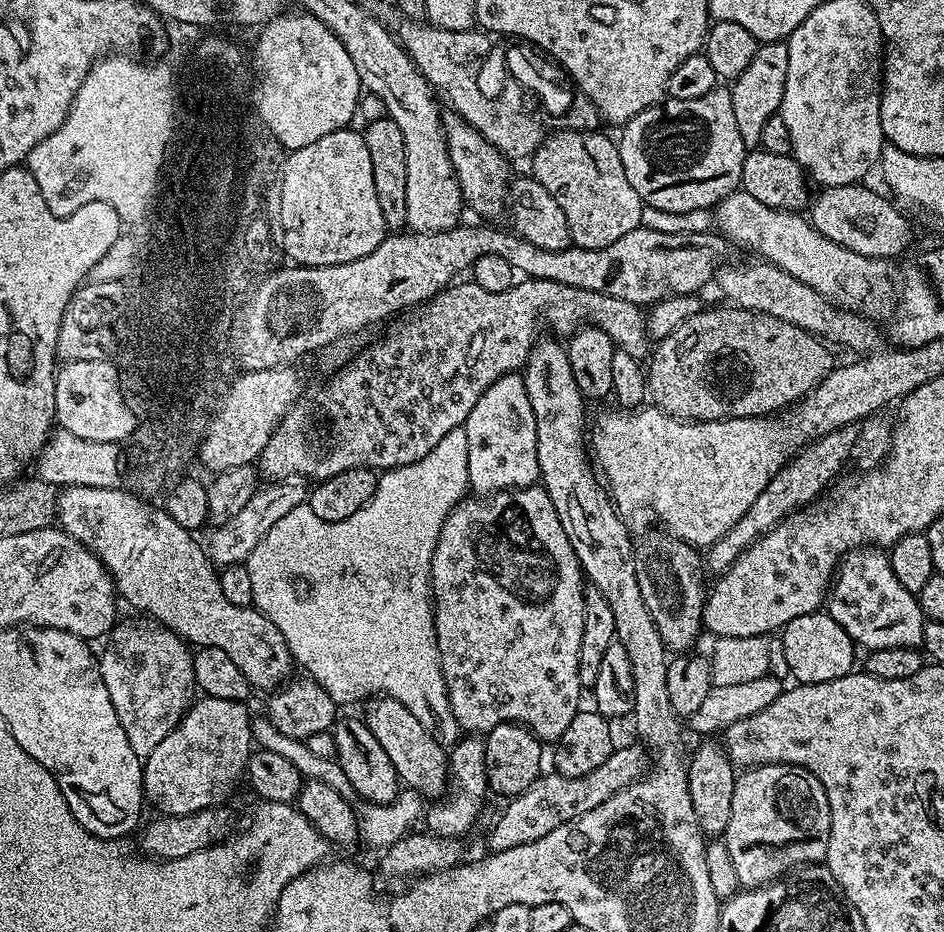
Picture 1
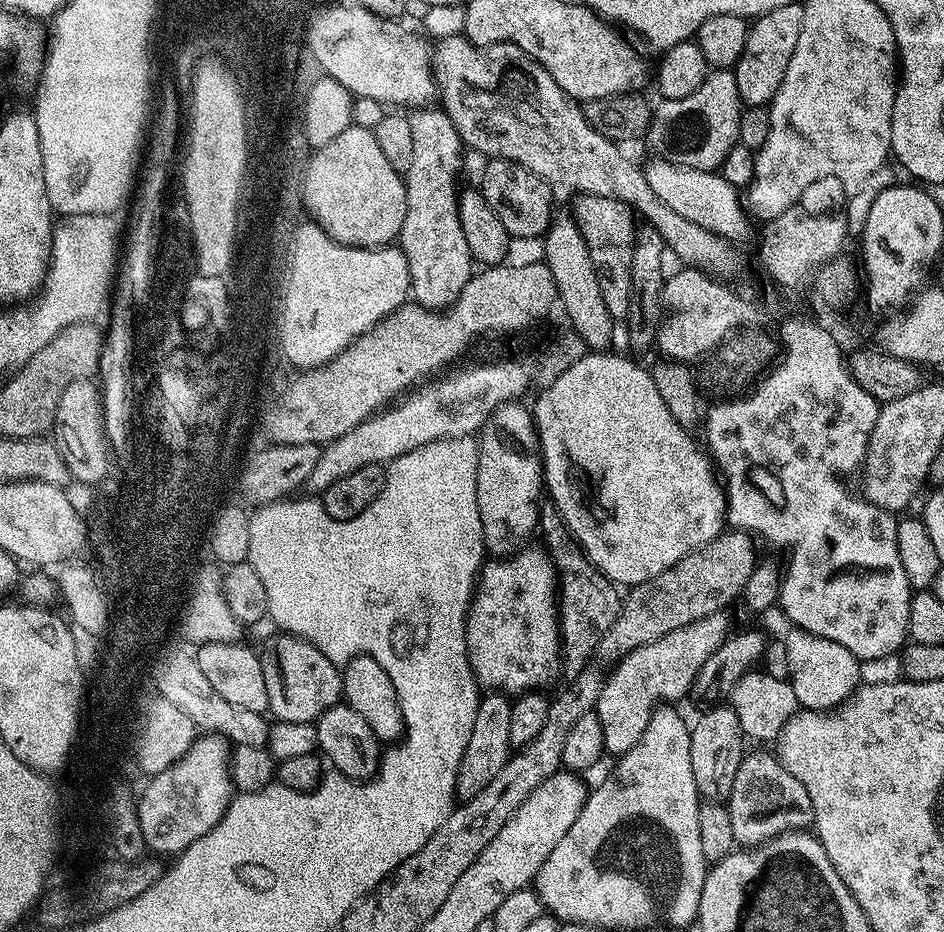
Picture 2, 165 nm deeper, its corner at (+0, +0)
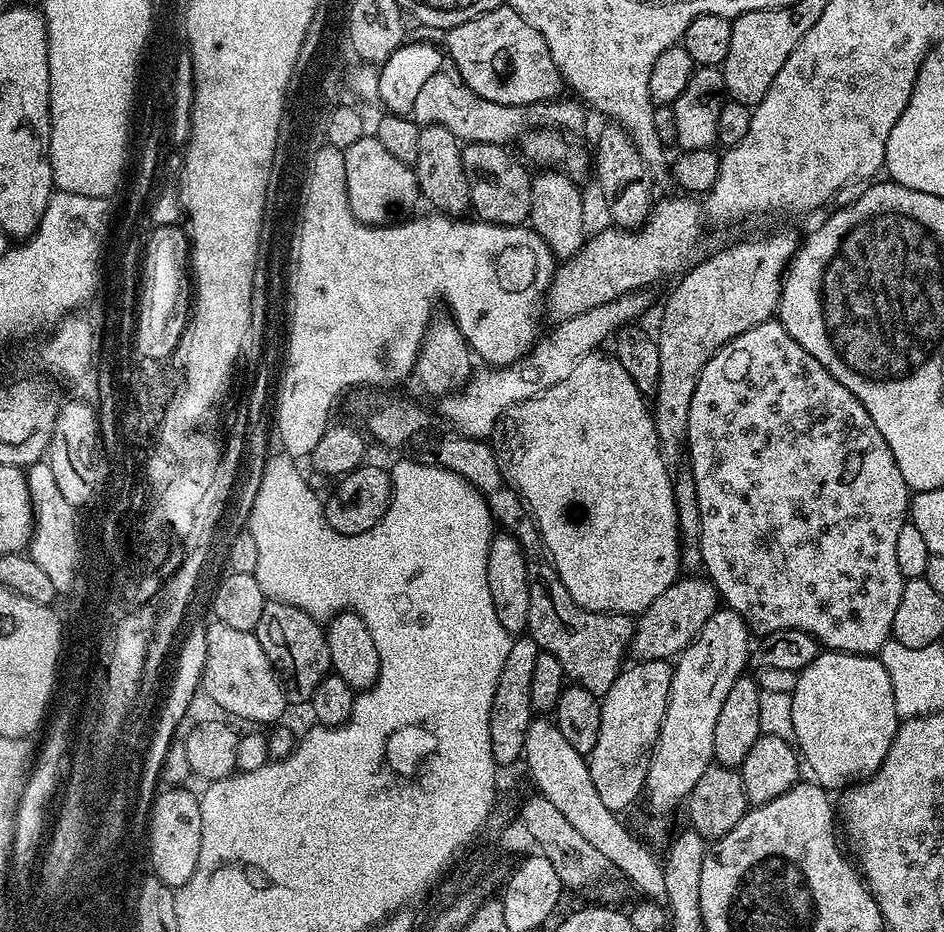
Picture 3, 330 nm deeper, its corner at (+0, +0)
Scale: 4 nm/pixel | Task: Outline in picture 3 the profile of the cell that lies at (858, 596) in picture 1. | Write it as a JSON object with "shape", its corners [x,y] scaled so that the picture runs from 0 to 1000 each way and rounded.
{"shape":[[[819,341],[782,358],[769,367],[744,393],[729,441],[729,470],[727,494],[738,521],[739,547],[743,552],[743,599],[745,608],[754,617],[761,634],[767,638],[766,647],[779,649],[790,658],[791,664],[810,670],[814,676],[844,674],[857,678],[874,696],[888,700],[931,701],[932,694],[945,681],[947,659],[951,655],[953,638],[958,632],[958,619],[951,612],[951,599],[947,599],[947,582],[953,563],[959,561],[958,528],[960,520],[939,470],[926,455],[923,444],[897,413],[877,399],[869,385],[861,382],[825,342]]]}

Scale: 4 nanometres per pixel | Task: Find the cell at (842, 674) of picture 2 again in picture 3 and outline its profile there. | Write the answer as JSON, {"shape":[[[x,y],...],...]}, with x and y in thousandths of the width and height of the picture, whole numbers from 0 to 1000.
{"shape":[[[885,697],[870,698],[847,718],[843,727],[843,738],[838,745],[842,797],[853,821],[857,820],[862,827],[870,828],[873,833],[927,829],[936,817],[951,780],[951,753],[947,749],[943,725],[939,723],[934,710],[927,703]]]}

